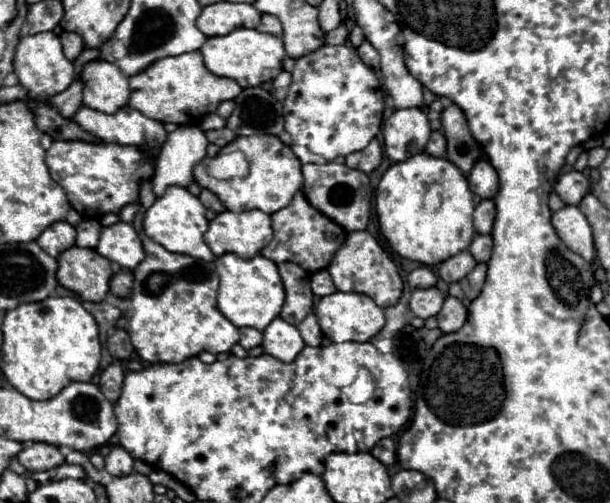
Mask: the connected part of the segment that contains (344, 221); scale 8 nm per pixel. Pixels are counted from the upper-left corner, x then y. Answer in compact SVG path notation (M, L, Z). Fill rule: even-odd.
M325 162L325 164L305 164L303 178L305 178L303 192L319 212L341 224L347 232L367 228L371 214L371 184L365 172L347 168L341 162Z

